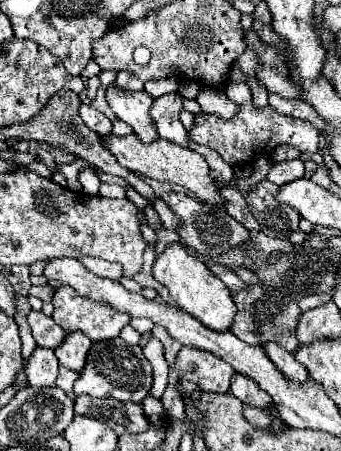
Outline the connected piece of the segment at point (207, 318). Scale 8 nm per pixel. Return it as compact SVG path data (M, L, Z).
M180 242L170 244L162 254L158 254L158 260L152 268L154 278L164 284L170 292L170 298L188 314L192 314L196 320L200 320L204 326L218 330L218 332L226 332L232 326L234 314L236 314L236 306L232 302L230 290L226 288L226 284L216 278L204 262L200 262L198 258L190 256L186 252L186 246Z

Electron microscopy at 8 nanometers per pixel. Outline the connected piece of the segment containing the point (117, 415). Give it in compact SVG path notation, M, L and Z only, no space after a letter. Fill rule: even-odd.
M78 396L74 398L74 412L96 418L116 430L116 434L138 434L150 428L150 420L146 418L144 410L136 402L118 402L112 398L92 398L92 396Z

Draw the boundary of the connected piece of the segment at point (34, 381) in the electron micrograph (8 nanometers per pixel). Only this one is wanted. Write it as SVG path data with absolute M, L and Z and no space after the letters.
M38 346L28 358L24 372L30 386L54 386L58 376L58 360L50 348Z

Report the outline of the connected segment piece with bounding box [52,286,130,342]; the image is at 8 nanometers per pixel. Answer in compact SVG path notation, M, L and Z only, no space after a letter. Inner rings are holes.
M70 286L54 288L52 304L52 318L58 326L62 326L66 332L80 330L92 342L116 338L122 326L130 322L128 314L122 314L106 304L82 298L76 294L76 290L70 290Z

